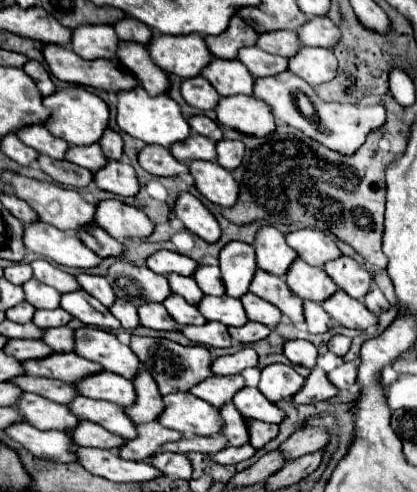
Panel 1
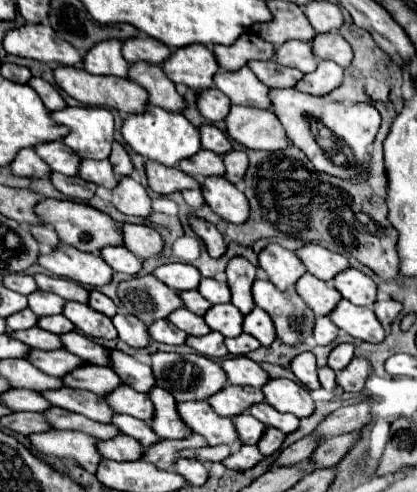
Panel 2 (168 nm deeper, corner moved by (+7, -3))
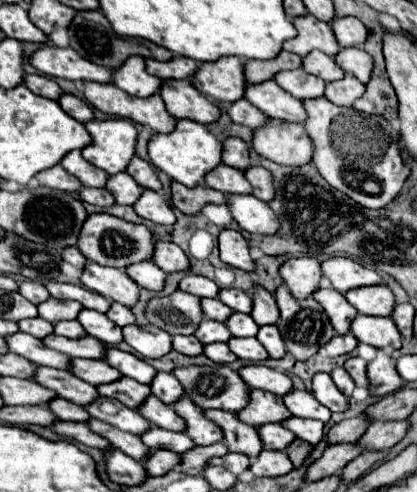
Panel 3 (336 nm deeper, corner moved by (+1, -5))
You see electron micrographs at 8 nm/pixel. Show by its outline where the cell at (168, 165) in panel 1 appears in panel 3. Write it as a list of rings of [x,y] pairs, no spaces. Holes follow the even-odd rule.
[[[171,184],[171,204],[183,214],[197,214],[205,204],[225,204],[225,194],[199,184],[199,188],[187,188],[185,184]]]

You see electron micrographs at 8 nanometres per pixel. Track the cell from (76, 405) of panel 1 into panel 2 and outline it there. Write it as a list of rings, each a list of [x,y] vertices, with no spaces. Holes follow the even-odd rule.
[[[117,414],[117,416],[113,418],[113,424],[115,424],[123,434],[137,438],[145,448],[151,448],[153,444],[157,444],[157,442],[161,440],[147,422],[141,422],[141,420],[137,420],[137,418]]]

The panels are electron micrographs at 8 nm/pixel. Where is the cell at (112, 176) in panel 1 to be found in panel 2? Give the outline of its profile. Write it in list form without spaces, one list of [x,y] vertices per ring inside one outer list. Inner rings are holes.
[[[121,178],[121,182],[113,190],[113,206],[123,214],[141,218],[149,218],[153,212],[147,190],[135,178]]]

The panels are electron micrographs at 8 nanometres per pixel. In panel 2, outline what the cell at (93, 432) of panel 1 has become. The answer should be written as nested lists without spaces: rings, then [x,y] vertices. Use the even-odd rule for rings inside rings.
[[[119,434],[113,440],[99,442],[99,450],[101,450],[101,454],[105,458],[117,460],[117,462],[135,462],[135,460],[141,460],[141,456],[145,452],[143,446],[135,438],[125,436],[125,434]]]

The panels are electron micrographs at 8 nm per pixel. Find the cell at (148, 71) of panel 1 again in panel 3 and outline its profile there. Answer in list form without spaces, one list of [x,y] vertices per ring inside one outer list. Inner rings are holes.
[[[187,78],[163,80],[159,94],[173,118],[189,118],[199,124],[209,124],[219,118],[219,108],[199,90],[195,90]]]

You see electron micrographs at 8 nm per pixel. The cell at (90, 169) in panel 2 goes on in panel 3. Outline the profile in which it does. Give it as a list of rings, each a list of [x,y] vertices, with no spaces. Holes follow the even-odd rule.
[[[119,172],[115,176],[109,176],[105,188],[115,196],[117,204],[133,204],[143,190],[127,172]]]

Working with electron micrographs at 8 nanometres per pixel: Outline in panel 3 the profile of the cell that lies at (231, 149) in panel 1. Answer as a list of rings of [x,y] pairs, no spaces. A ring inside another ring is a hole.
[[[249,166],[247,170],[243,170],[243,174],[253,188],[253,192],[251,192],[253,196],[257,196],[259,200],[265,200],[265,202],[269,202],[273,198],[271,172],[267,172],[263,166]]]

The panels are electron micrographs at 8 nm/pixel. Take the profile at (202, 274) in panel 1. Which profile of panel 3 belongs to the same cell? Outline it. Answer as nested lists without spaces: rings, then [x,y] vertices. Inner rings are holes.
[[[237,288],[219,290],[219,300],[235,312],[245,312],[245,314],[251,312],[251,298],[243,290],[237,290]]]

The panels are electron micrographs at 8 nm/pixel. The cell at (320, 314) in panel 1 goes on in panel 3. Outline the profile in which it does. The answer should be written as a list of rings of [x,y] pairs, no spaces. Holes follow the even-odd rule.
[[[335,334],[327,344],[325,344],[325,350],[329,356],[339,356],[339,354],[351,354],[357,346],[357,340],[353,334]]]

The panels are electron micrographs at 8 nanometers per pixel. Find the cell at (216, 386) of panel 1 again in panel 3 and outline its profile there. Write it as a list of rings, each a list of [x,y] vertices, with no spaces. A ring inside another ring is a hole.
[[[251,392],[247,408],[235,412],[235,416],[239,416],[241,422],[257,428],[267,422],[281,422],[291,414],[279,396],[267,392]]]

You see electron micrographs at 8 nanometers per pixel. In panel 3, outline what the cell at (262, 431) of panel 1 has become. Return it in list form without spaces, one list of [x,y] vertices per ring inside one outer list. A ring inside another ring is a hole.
[[[295,438],[295,440],[285,448],[285,452],[287,452],[289,460],[291,460],[295,466],[301,466],[301,462],[307,458],[307,454],[311,452],[311,448],[313,448],[311,444],[307,444],[307,442]]]

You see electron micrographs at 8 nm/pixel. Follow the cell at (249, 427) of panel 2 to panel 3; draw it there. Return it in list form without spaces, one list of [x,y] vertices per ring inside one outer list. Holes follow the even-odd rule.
[[[263,424],[257,428],[257,432],[263,448],[267,450],[285,450],[285,446],[295,438],[295,434],[281,424]]]

